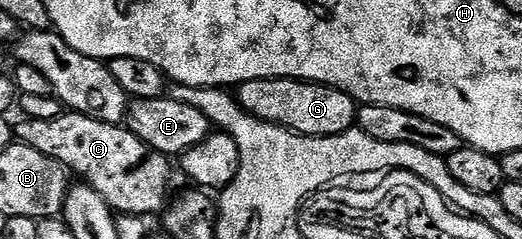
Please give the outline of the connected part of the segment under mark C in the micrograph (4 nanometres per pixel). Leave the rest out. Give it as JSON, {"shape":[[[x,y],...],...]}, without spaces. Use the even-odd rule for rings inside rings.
{"shape":[[[65,111],[57,119],[23,119],[17,125],[17,137],[20,142],[29,147],[37,147],[41,155],[49,155],[57,159],[76,178],[90,185],[101,199],[107,201],[108,207],[116,214],[138,213],[140,215],[158,214],[168,204],[167,192],[171,189],[172,162],[161,153],[154,153],[137,135],[130,133],[123,125],[101,123],[97,119],[89,119],[89,115]]]}

